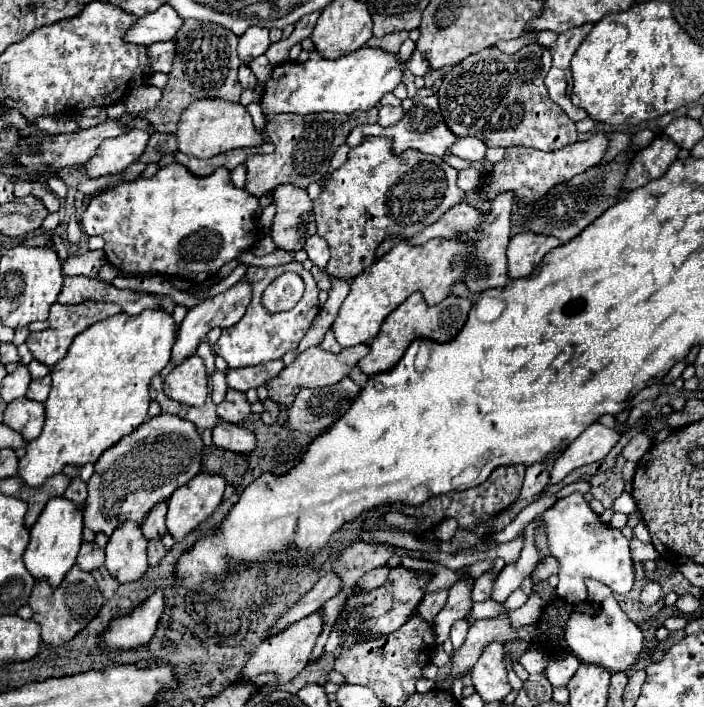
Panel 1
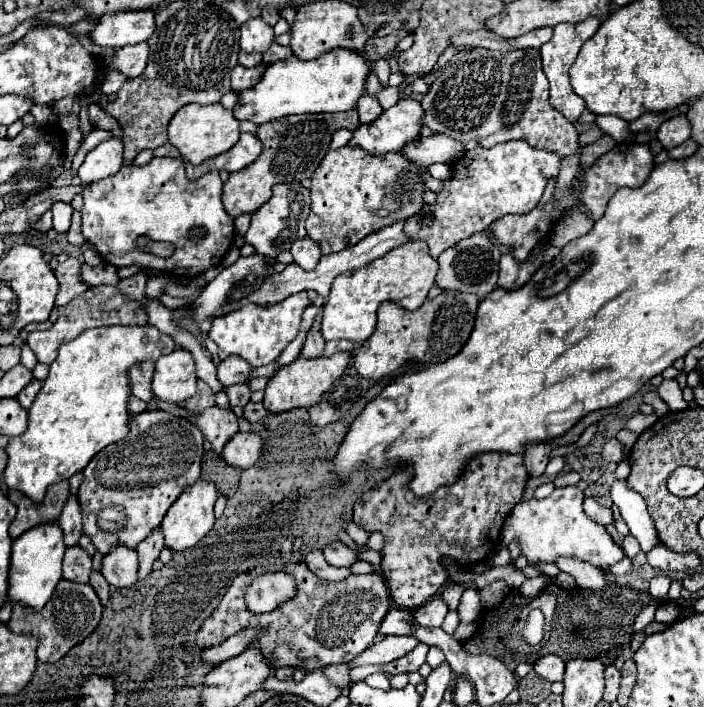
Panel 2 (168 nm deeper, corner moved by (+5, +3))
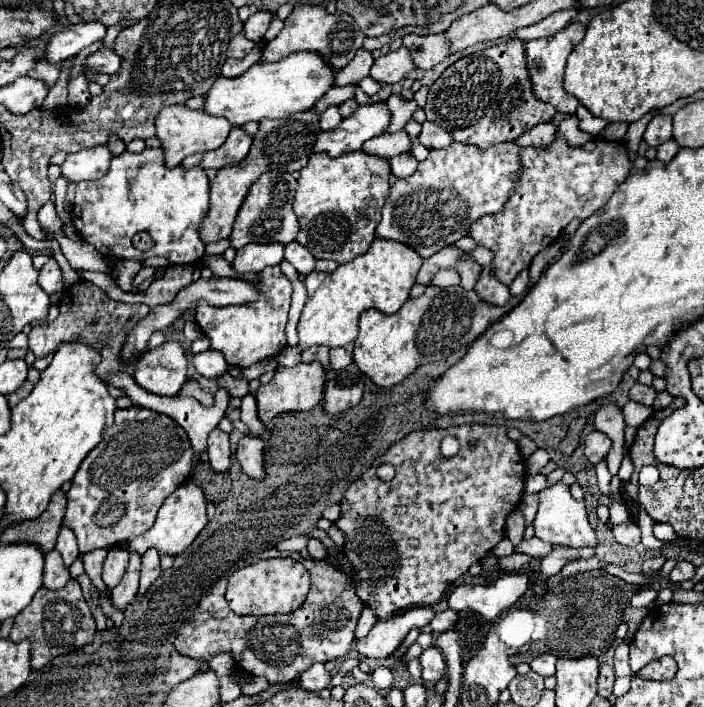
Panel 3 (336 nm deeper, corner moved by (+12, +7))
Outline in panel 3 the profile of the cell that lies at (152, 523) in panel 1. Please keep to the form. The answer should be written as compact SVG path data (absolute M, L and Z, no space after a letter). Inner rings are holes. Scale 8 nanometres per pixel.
M130 553L130 565L128 565L122 581L112 589L112 595L110 595L110 601L116 609L124 611L126 605L134 599L134 595L138 591L138 579L140 579L140 555Z

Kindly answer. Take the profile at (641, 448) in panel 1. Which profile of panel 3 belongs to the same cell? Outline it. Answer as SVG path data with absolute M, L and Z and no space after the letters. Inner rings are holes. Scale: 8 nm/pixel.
M592 431L592 433L586 437L584 453L586 453L588 461L596 465L600 459L604 459L604 457L608 455L610 445L612 445L612 441L610 441L602 431Z

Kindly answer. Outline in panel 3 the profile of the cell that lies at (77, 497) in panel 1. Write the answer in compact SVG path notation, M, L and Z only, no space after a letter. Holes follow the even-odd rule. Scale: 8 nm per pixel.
M62 527L60 533L58 533L56 551L62 555L66 567L70 567L70 565L80 557L80 551L78 551L78 545L76 545L76 537L74 537L74 533L70 533L66 527Z

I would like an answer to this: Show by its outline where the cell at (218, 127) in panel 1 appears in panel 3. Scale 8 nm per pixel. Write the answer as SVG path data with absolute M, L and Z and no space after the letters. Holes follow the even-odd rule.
M184 105L164 107L164 111L158 113L156 117L156 137L162 143L162 151L164 151L168 167L178 167L182 159L192 153L204 153L204 151L218 149L226 141L230 129L232 125L228 123L228 119L214 117L204 111L192 111L192 109L186 109Z

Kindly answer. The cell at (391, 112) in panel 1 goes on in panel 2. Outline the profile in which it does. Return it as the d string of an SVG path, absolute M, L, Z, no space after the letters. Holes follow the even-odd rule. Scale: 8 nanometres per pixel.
M363 95L357 103L357 111L359 111L359 121L361 123L371 123L383 113L383 107L379 105L379 101L375 97Z

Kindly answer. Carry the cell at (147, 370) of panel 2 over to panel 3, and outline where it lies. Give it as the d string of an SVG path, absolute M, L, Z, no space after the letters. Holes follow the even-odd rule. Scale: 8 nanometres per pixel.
M78 281L76 285L64 289L62 301L60 301L60 315L50 325L32 327L28 335L28 347L36 357L46 357L48 353L54 353L62 343L88 343L96 351L100 351L102 359L96 367L96 375L100 379L106 379L108 375L114 375L118 371L132 371L132 365L120 363L120 349L124 345L126 333L150 311L148 305L128 305L110 299L100 287L88 281Z

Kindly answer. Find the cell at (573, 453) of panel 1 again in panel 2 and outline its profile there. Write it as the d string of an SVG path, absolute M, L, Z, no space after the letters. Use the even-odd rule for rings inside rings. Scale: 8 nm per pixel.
M553 457L553 459L549 459L549 463L547 463L545 475L555 477L555 475L559 475L559 473L563 471L565 465L567 465L567 459L565 459L565 457Z

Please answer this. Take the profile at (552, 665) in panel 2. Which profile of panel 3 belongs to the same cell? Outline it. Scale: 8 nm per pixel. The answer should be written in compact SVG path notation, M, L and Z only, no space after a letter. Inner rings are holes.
M544 653L540 657L536 657L532 663L530 663L532 671L540 673L542 677L548 677L548 675L554 675L556 673L556 657L552 653Z

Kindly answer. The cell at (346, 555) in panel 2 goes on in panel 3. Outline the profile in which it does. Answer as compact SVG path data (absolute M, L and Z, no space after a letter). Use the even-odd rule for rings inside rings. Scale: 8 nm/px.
M308 539L308 555L312 559L324 559L326 557L326 547L318 539Z

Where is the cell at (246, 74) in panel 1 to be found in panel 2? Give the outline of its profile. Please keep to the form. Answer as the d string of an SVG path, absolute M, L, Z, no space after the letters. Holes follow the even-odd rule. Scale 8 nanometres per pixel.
M237 65L237 67L231 71L231 89L233 89L235 93L239 93L239 91L243 91L243 89L251 89L253 85L257 85L257 81L261 79L261 75L263 75L263 65L251 67L251 69Z

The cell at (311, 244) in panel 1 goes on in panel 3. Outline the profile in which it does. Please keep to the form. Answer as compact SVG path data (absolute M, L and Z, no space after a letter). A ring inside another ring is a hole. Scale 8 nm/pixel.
M292 241L286 245L286 253L284 259L300 273L300 275L308 275L314 271L316 259L312 257L312 253L308 253L308 249L304 249L300 243Z

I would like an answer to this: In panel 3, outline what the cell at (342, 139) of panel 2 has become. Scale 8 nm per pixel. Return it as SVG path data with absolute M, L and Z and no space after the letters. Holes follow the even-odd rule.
M328 107L328 109L320 115L320 127L322 127L324 131L334 129L340 121L342 121L342 117L340 117L340 113L338 113L336 107Z

